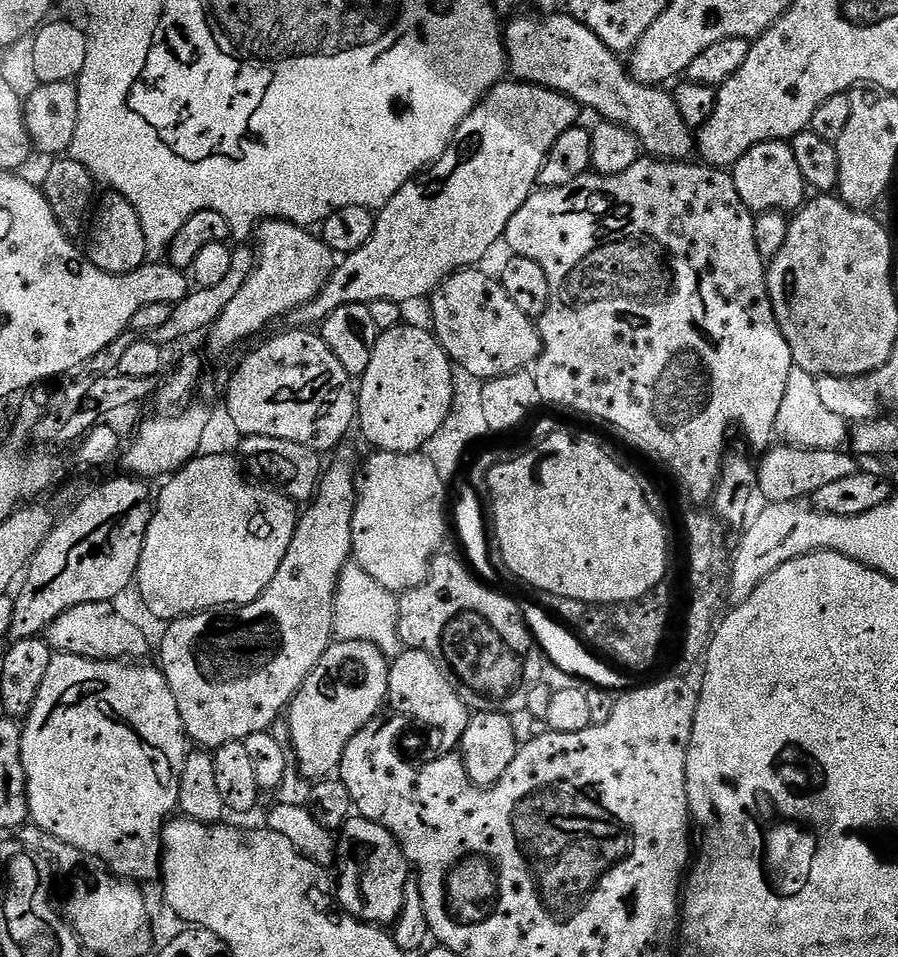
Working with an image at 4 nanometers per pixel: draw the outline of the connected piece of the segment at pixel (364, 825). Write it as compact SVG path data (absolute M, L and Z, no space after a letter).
M359 814L350 815L338 832L338 859L334 868L340 871L334 876L334 892L343 911L363 920L365 924L395 925L404 905L404 887L410 879L410 865L400 850L400 843L385 828Z

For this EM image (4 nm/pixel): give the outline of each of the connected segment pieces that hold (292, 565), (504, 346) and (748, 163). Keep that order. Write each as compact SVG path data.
M341 446L335 449L331 457L332 465L323 469L320 485L316 487L316 494L312 497L308 508L299 513L294 538L290 542L290 550L286 550L286 558L282 558L282 566L278 566L278 574L266 586L266 590L253 604L241 604L228 610L209 610L207 612L193 612L191 616L181 616L180 619L171 621L160 640L160 661L158 667L164 673L166 682L174 694L174 702L178 702L178 714L184 723L184 734L193 745L204 750L221 748L226 742L245 740L250 734L267 732L273 726L276 719L281 719L282 713L292 703L296 691L306 682L306 678L318 666L318 662L326 654L326 650L334 643L332 634L332 607L336 604L336 586L340 581L340 575L350 563L352 556L352 519L356 509L356 481L358 479L358 460L356 464L356 452L349 446Z
M465 268L456 272L432 293L430 328L457 369L465 368L480 382L487 382L525 371L535 365L542 349L540 330L533 317L522 314L522 310L510 302L510 294L506 294L495 275L487 276L480 271Z
M771 140L754 146L731 169L732 181L738 190L738 198L754 214L762 212L795 213L806 203L806 185L798 161L794 159L792 145L788 142Z

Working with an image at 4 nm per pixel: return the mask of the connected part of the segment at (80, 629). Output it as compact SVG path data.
M111 603L83 604L74 606L74 610L66 610L66 614L58 614L54 622L50 622L46 639L53 653L61 656L81 656L87 660L118 660L121 658L144 658L148 652L148 640L144 632L136 624L131 624L120 612L112 609Z

